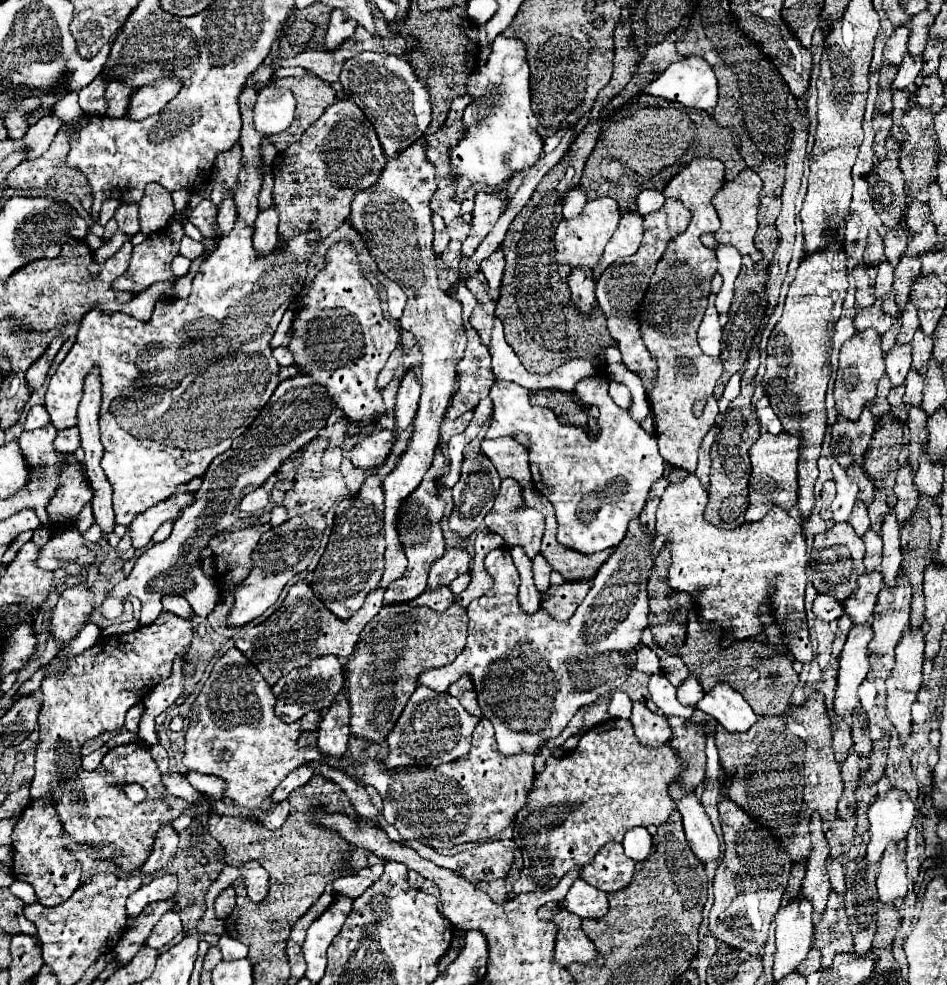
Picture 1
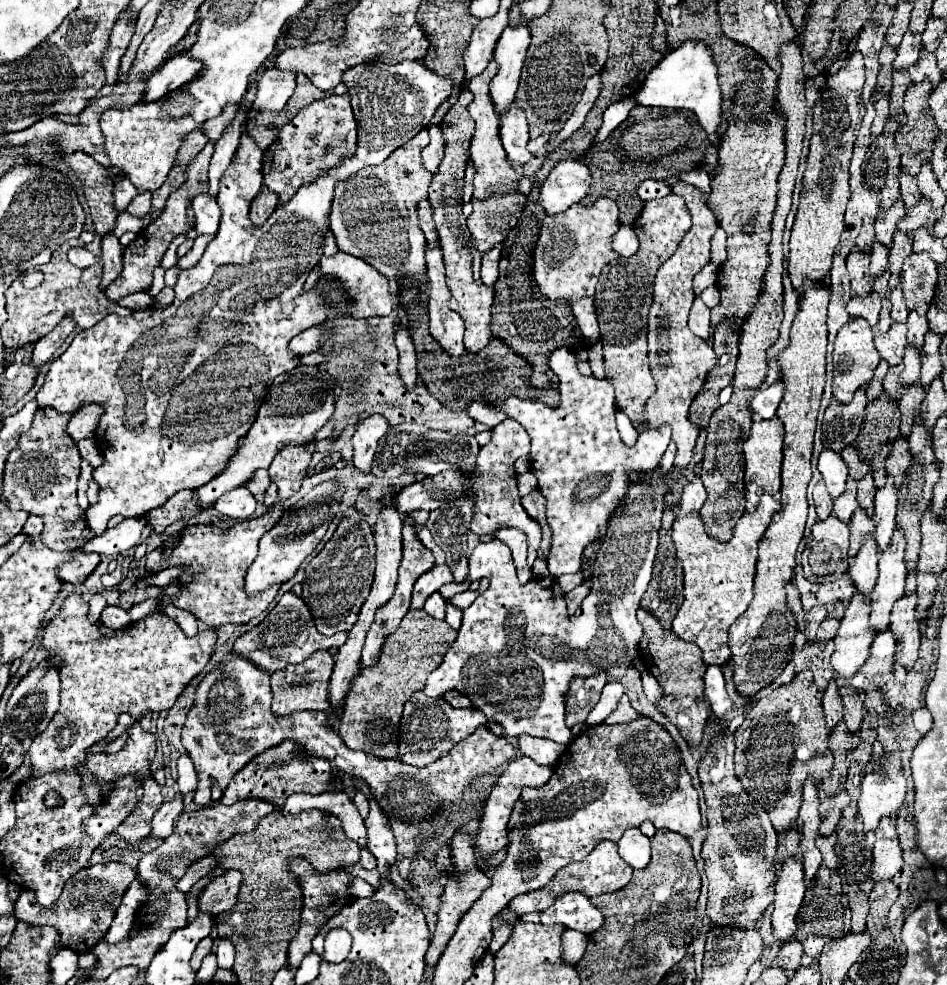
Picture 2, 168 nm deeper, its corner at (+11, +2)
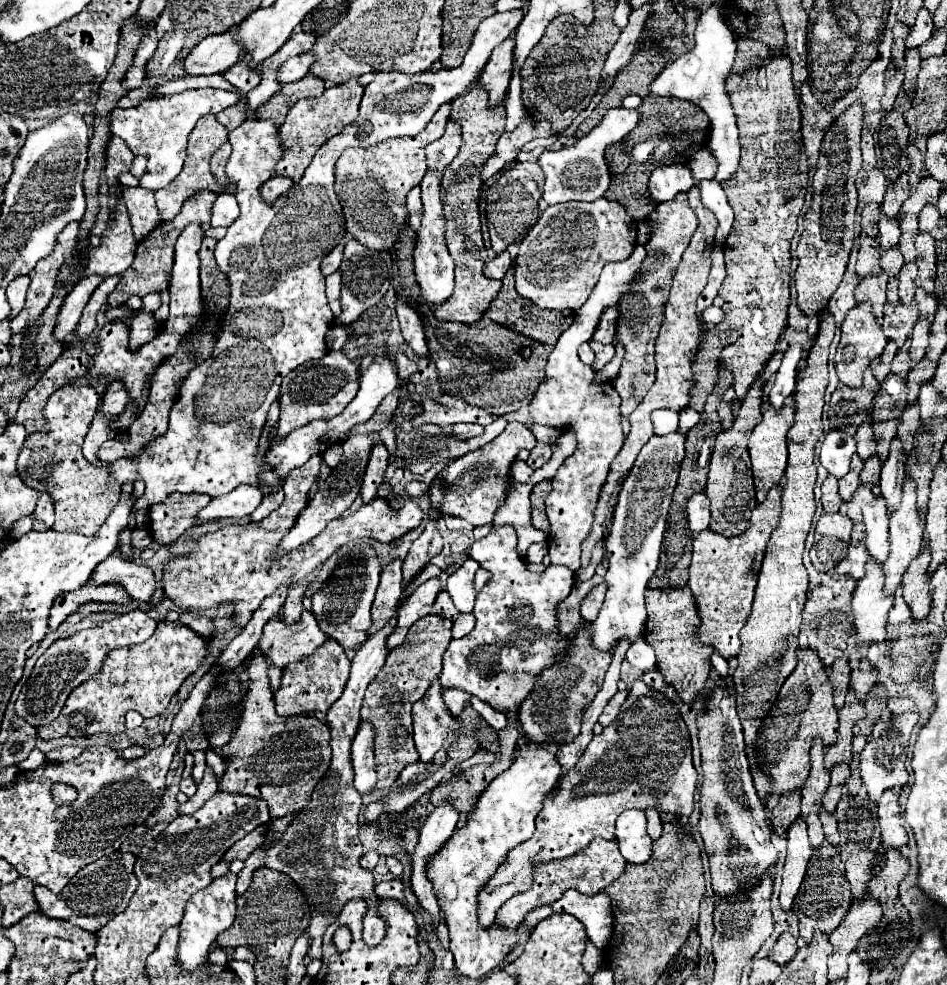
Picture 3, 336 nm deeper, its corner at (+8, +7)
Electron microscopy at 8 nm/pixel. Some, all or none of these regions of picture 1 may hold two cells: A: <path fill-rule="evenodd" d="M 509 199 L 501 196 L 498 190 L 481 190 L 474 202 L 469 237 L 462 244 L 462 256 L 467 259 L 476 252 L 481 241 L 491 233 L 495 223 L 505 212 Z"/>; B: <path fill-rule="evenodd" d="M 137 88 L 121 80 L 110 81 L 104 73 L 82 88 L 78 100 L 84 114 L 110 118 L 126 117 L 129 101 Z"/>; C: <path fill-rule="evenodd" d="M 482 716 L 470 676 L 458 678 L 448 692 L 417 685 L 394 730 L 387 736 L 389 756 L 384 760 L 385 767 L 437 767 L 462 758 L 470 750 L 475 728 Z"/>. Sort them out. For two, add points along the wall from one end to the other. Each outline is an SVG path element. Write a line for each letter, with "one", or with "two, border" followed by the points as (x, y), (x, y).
A: one
B: two, border (109, 80), (105, 89), (105, 99), (107, 101), (105, 115)
C: two, border (447, 692), (469, 713), (479, 717)

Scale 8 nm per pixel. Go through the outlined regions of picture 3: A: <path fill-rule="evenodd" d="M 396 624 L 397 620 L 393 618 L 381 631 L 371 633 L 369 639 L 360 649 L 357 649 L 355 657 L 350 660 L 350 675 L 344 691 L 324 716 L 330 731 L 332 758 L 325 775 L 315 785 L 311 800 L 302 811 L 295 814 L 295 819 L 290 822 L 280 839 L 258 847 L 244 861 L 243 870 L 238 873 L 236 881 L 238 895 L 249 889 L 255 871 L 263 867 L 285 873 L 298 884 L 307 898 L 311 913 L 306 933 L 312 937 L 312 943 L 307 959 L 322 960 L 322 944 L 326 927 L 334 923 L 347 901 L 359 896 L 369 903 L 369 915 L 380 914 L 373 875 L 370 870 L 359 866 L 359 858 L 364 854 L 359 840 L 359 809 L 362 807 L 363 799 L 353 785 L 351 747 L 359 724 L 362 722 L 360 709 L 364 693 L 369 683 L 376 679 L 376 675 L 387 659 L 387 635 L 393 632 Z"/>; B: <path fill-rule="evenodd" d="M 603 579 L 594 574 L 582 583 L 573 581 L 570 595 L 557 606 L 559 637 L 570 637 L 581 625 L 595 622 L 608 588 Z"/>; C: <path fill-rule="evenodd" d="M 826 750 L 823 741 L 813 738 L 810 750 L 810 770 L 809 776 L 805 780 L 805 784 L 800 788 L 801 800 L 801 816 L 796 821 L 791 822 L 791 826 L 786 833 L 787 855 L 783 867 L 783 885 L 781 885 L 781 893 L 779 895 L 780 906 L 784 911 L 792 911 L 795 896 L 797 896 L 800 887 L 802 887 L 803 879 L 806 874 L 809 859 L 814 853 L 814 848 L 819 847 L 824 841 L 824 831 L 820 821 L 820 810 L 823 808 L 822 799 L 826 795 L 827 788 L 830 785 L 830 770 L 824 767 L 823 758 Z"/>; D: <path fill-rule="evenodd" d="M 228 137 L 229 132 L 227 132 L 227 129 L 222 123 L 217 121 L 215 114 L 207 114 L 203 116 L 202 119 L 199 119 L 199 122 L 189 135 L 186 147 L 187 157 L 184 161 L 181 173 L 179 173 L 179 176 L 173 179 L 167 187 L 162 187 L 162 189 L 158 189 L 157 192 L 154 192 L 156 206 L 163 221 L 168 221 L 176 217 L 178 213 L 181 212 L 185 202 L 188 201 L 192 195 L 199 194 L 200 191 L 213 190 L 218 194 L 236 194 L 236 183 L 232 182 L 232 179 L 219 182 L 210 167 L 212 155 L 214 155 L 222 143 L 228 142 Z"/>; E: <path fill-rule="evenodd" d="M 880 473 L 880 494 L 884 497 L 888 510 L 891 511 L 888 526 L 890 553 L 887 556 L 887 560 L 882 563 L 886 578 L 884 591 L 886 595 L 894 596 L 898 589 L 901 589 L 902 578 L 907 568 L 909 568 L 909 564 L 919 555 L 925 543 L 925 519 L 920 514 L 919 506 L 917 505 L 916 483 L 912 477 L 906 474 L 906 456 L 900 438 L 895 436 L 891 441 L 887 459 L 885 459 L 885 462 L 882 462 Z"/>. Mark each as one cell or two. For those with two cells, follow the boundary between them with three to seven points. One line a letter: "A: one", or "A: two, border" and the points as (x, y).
A: one
B: two, border (603, 582), (597, 584), (579, 603), (579, 613), (585, 623)
C: two, border (801, 816), (807, 827), (808, 840), (813, 848)
D: one
E: two, border (906, 475), (902, 482), (898, 505), (891, 511)

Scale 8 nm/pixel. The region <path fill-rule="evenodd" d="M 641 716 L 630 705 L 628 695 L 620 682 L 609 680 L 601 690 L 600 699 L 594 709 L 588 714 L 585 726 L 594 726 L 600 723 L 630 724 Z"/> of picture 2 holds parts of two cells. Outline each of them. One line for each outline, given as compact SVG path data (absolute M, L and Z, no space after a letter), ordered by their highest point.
M609 680L601 690L600 699L594 705L594 709L588 714L585 726L594 726L605 723L606 717L616 710L620 697L625 694L620 682Z
M625 693L620 697L616 710L606 717L605 724L630 724L641 716L636 709L630 705L628 695Z

